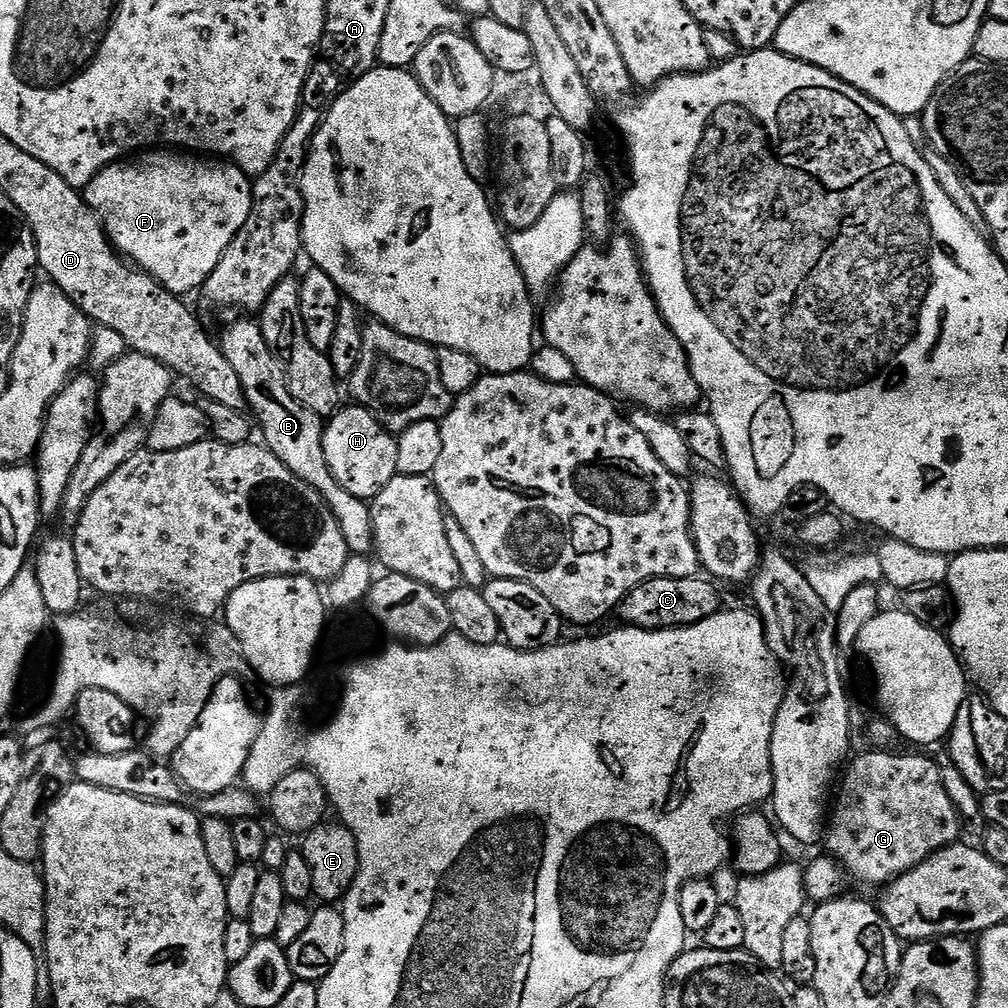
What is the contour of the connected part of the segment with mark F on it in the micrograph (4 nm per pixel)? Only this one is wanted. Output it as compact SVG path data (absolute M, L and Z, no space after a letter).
M144 150L139 154L133 155L131 158L125 158L114 164L107 164L107 166L82 189L82 195L84 201L95 210L101 222L104 223L104 231L108 233L108 238L112 241L113 248L115 248L125 260L131 262L135 267L139 268L140 271L148 273L149 276L153 276L166 291L185 294L184 292L192 292L195 288L196 291L203 289L204 284L214 270L214 266L218 266L218 262L222 258L226 246L230 246L230 242L236 237L238 230L242 230L246 218L250 218L250 210L252 209L252 185L253 181L238 165L225 162L220 158L205 158L200 154L185 154L180 150Z

